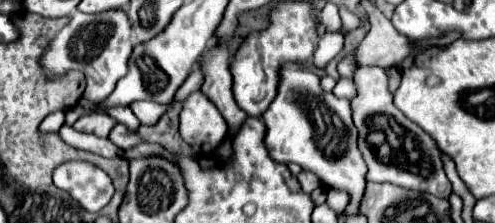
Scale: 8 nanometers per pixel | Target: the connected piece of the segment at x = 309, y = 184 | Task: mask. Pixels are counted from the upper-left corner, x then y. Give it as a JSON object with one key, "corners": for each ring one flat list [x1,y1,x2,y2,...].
{"corners":[[301,170,297,178,299,178,301,188,303,188,307,194,311,194,315,188,319,188,319,186,321,186,321,182,319,182,311,172,307,172,307,170]]}

